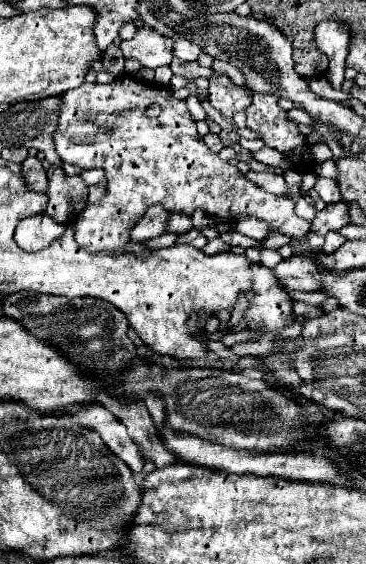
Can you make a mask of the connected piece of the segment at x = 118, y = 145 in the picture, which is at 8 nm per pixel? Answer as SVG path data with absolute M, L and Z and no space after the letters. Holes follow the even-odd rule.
M121 75L113 83L83 83L77 89L65 91L59 97L59 121L53 133L53 143L57 155L71 165L79 165L81 169L101 167L105 171L105 181L109 195L95 205L87 205L81 213L81 219L75 223L75 241L87 249L89 253L101 251L117 251L129 243L129 227L137 217L145 213L145 207L153 203L161 203L169 213L185 213L191 215L195 209L205 211L207 215L215 215L221 219L239 219L253 215L257 219L267 221L269 231L279 231L289 237L303 237L309 231L309 221L299 219L295 215L295 203L281 195L271 195L251 183L235 165L221 161L217 153L213 153L203 139L197 135L195 119L187 111L185 101L177 101L167 87L151 85L135 81L131 75ZM157 103L161 107L161 115L149 119L145 111ZM107 125L117 125L113 135L105 133Z

